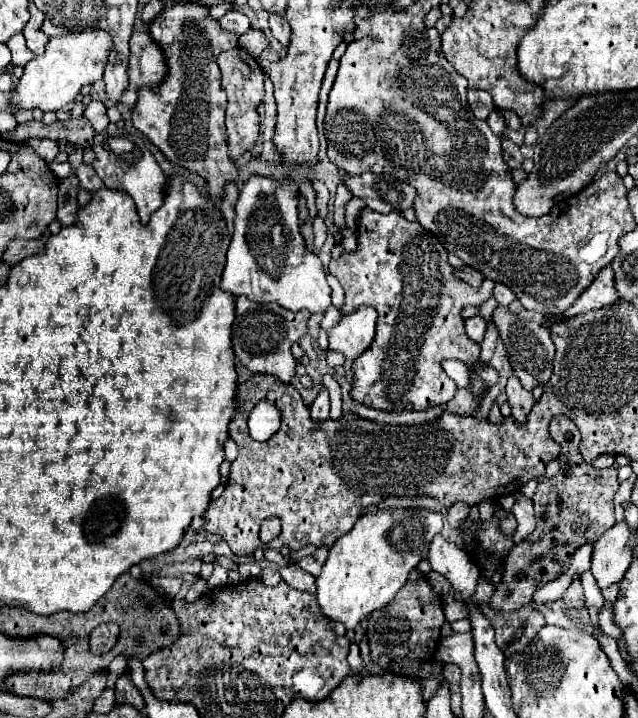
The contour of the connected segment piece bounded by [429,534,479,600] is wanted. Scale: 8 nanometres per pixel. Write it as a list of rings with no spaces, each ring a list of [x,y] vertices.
[[[437,534],[429,546],[429,564],[433,570],[443,574],[465,600],[473,596],[479,570],[463,548]]]

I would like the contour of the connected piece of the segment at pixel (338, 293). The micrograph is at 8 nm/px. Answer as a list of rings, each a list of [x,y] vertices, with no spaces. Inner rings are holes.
[[[327,272],[327,282],[329,282],[331,290],[333,290],[333,294],[331,294],[331,298],[333,298],[333,306],[335,306],[335,308],[341,308],[343,302],[345,302],[345,296],[343,296],[343,288],[341,288],[339,280],[337,280],[331,272]]]

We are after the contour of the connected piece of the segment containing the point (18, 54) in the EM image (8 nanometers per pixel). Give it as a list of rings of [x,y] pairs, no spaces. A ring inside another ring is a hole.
[[[21,32],[15,34],[15,36],[11,36],[11,40],[7,42],[7,46],[11,50],[11,62],[9,62],[11,68],[15,68],[15,66],[25,68],[27,62],[33,58],[33,52],[27,48],[26,40],[23,38]]]

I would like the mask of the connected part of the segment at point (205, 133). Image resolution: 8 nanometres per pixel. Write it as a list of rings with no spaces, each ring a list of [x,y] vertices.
[[[169,4],[161,16],[157,16],[151,24],[151,36],[163,48],[165,60],[169,66],[167,82],[159,88],[141,88],[137,106],[133,108],[133,126],[143,132],[163,154],[165,158],[181,168],[187,168],[199,174],[209,188],[209,198],[219,202],[223,198],[223,190],[229,182],[237,182],[237,166],[227,156],[227,132],[225,132],[225,106],[227,94],[221,90],[221,72],[217,68],[217,56],[223,50],[237,46],[237,34],[225,32],[217,20],[207,14],[205,6],[199,4]]]

